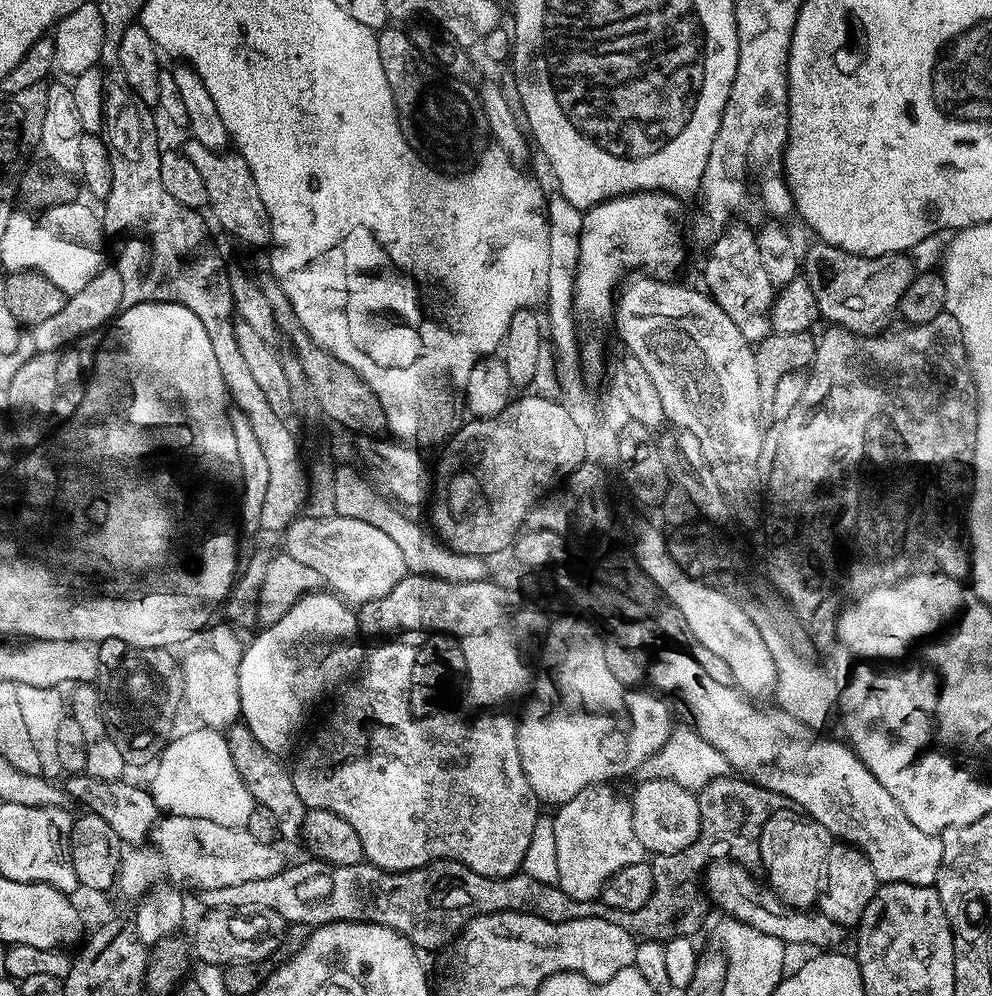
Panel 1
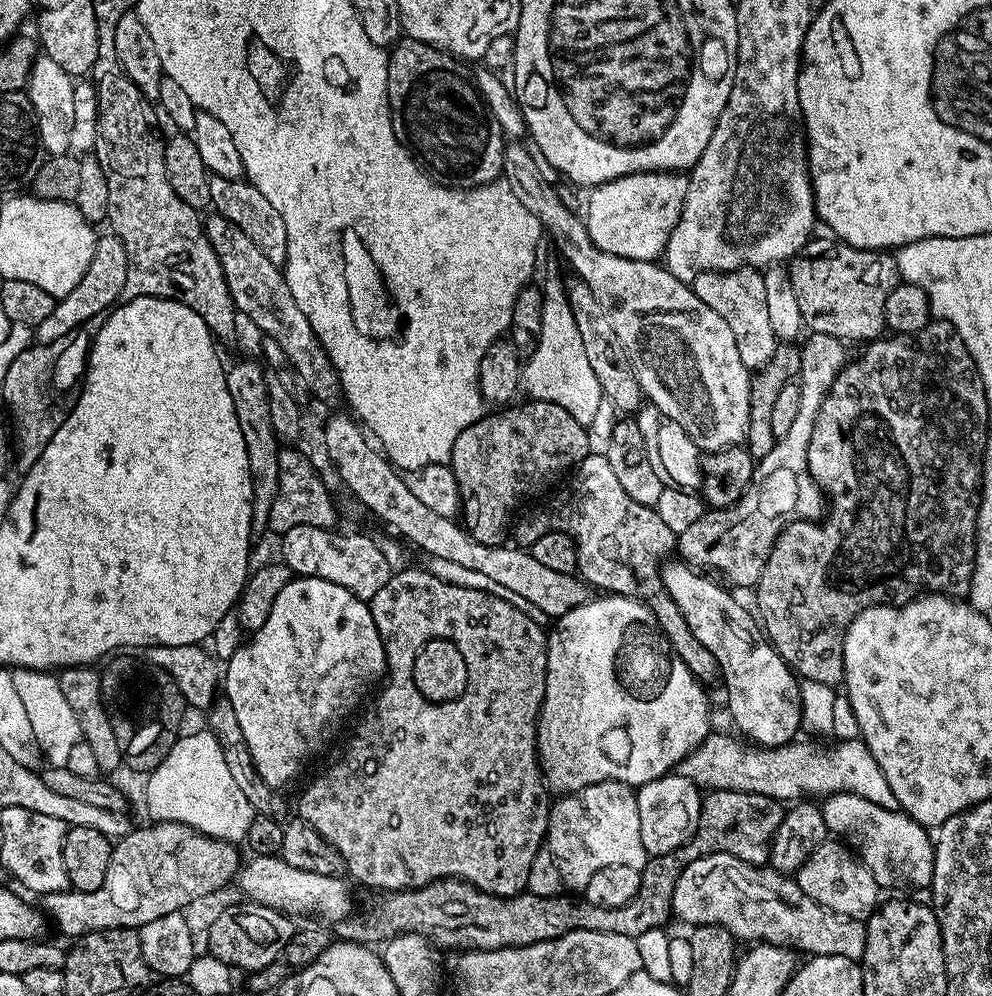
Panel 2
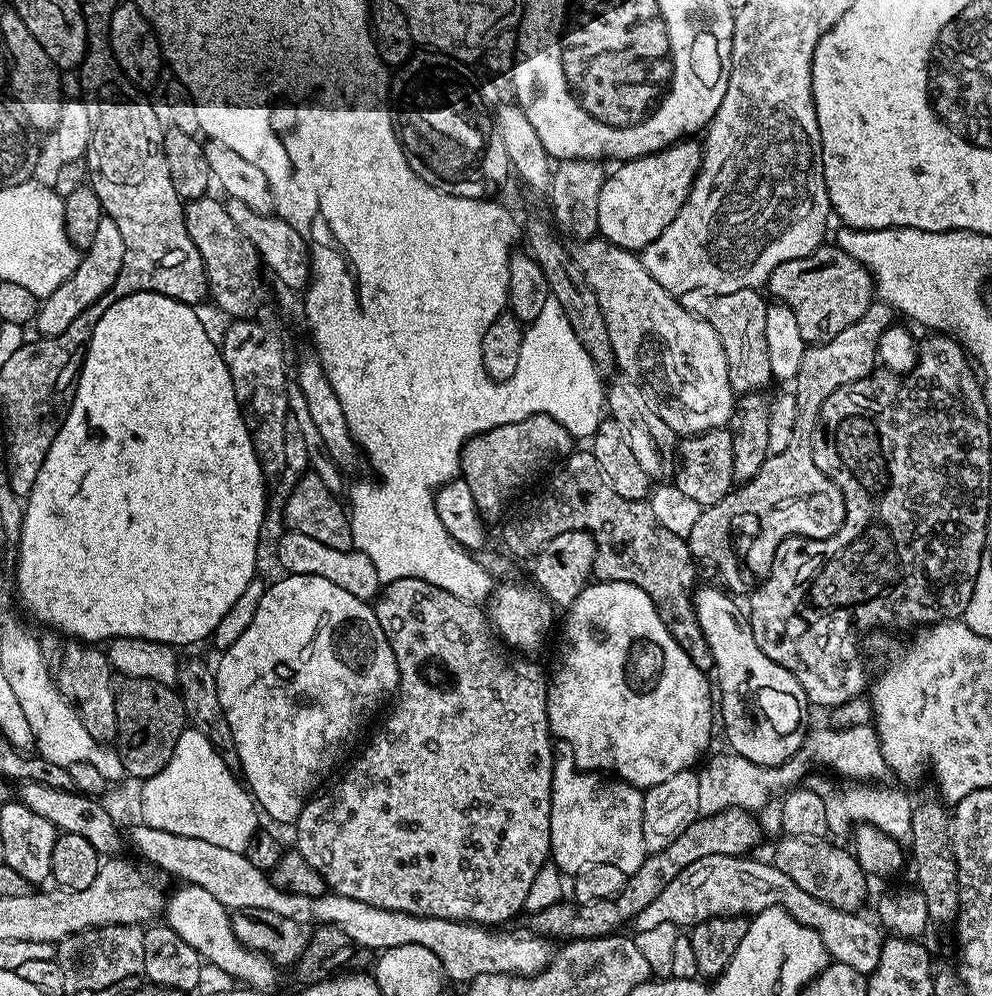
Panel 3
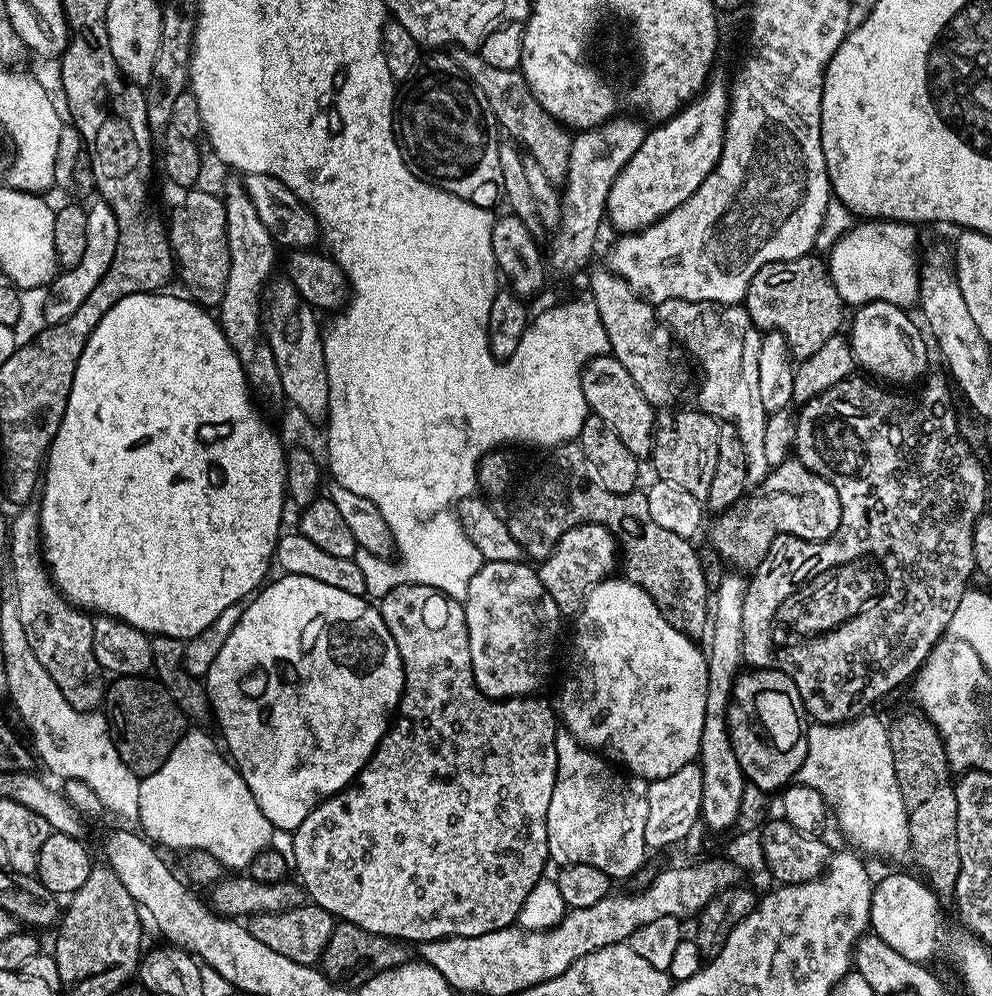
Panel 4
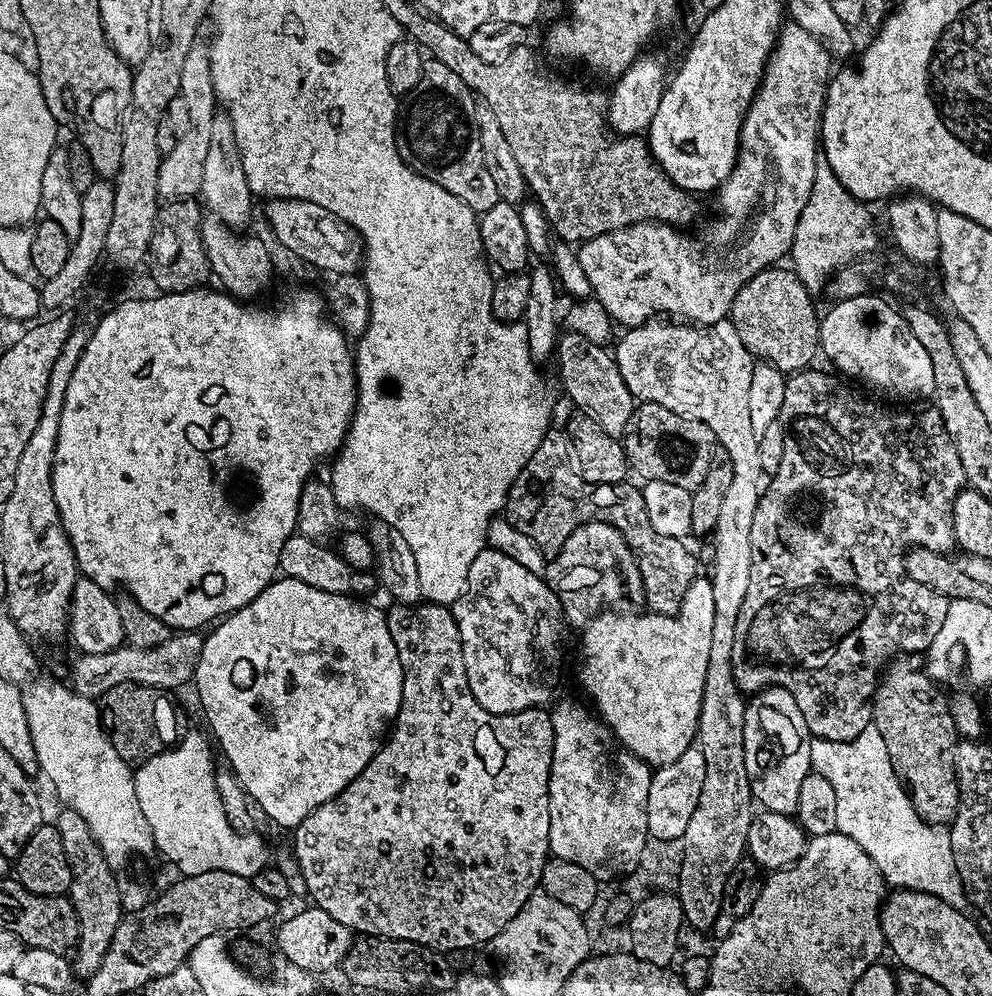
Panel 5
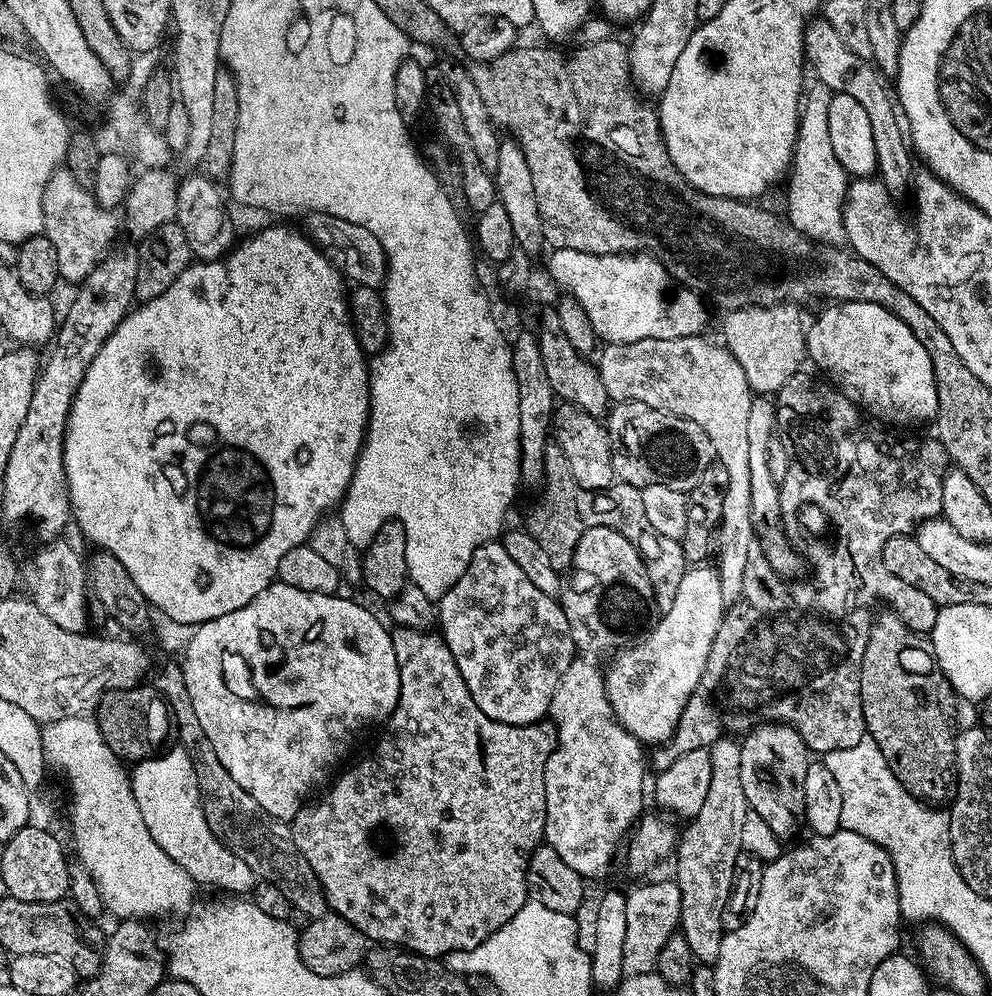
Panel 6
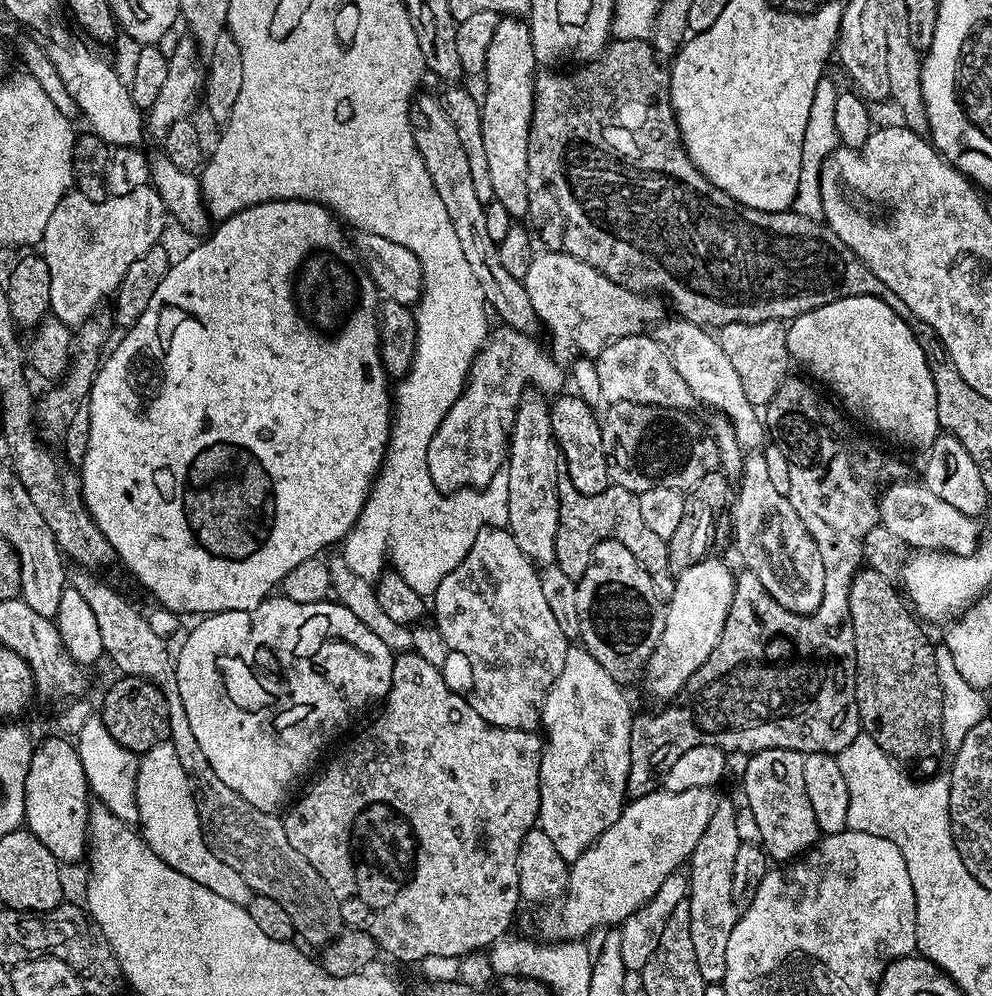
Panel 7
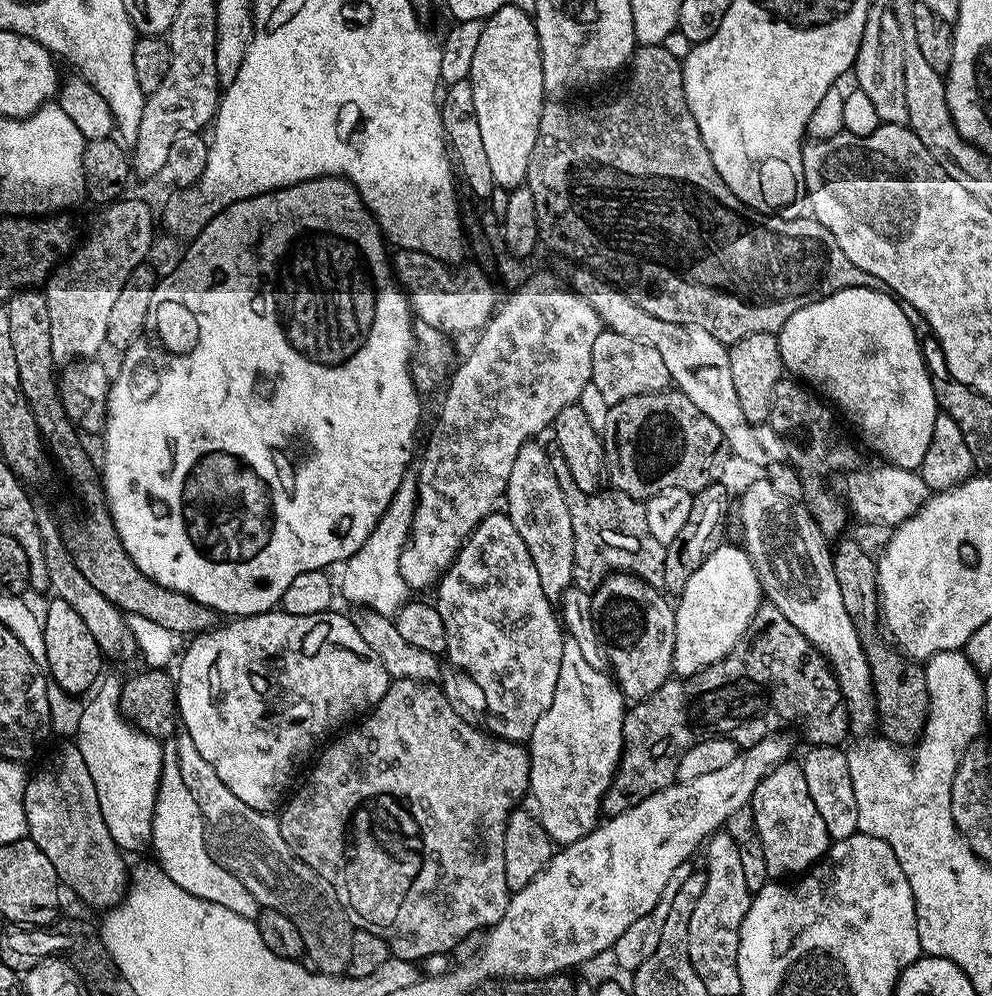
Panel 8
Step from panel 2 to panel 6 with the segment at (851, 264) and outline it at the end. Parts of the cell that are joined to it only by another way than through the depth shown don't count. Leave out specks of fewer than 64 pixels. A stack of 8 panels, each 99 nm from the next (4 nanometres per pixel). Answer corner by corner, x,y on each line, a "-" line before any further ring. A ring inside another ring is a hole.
795,303
755,304
749,308
734,308
724,320
723,343
738,358
746,374
746,382
756,394
775,394
781,386
801,371
806,360
806,324
800,321

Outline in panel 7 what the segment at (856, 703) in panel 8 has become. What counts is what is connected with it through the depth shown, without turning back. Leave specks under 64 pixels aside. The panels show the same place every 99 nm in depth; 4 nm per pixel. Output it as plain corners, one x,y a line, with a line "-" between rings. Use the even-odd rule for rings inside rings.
752,450
744,457
744,471
739,477
740,493
735,493
732,512
732,528
736,531
736,552
744,559
743,567
749,572
758,574
762,586
786,610
811,614
818,610
822,594
826,590
826,566
822,566
822,554
816,545
816,539
806,530
798,510
790,506
788,497
774,487
774,481
766,471
766,458
763,451

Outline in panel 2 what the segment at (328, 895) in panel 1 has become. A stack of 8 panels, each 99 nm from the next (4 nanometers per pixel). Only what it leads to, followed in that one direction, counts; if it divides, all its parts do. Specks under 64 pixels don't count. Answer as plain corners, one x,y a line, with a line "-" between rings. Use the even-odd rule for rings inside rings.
734,790
709,791
700,802
700,821
696,835
684,847
674,850
669,856
654,856
649,859
648,865
640,874
640,889
638,894
626,906
621,908
607,908
594,906
589,900
577,898
572,894
559,896
539,896
530,891
519,892
517,896
491,896
465,880
455,880
448,876
444,880
435,880
421,888
407,888
404,892
390,892
381,895
380,901
369,910
365,916
357,915
347,922
339,925
339,935
343,939
353,942
373,942
372,940
387,941
389,938
399,936
401,932
413,932
424,936
441,949
456,948
459,944
468,944
469,949
482,948
517,948
543,940
562,938
562,934
570,934
574,930
602,930
610,934
626,934
637,936
651,928
664,928
667,920
673,919
672,899
676,880
682,870
690,862
700,856
709,856
712,852
731,852
738,858
751,861
752,848
748,843
760,844
771,841
782,822
786,808
779,800
771,800
768,796
754,794
753,792
735,792

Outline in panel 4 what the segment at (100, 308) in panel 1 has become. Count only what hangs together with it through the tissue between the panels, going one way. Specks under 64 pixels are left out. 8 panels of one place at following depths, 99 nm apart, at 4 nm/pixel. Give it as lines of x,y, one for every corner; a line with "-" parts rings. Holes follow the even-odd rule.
96,198
92,202
93,204
86,208
86,250
82,250
82,258
74,267
63,269
52,283
47,285
48,297
44,300
45,325
61,324
66,318
70,318
70,314
74,314
74,310
78,310
78,306
82,306
82,302
86,302
86,298
90,298
90,290
94,290
94,286
102,282
116,253
120,227
114,210
110,210
105,200

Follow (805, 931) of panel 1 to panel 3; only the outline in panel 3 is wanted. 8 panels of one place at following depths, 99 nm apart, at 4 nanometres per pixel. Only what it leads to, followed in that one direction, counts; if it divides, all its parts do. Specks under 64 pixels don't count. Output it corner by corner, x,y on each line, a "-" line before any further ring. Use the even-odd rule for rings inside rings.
748,856
698,858
698,862
681,870
674,882
670,882
670,886
666,886
666,890
662,890
662,894
658,894
658,898
654,898
654,902
642,910
642,914
630,921
631,931
651,930
654,926
662,926
662,922
670,922
688,930
715,916
748,918
767,908
781,908
802,926
810,926
810,930
822,938
822,946
826,946
829,957
835,963
854,966
854,970
865,974
876,969
885,937
880,936
881,929
875,923
872,925
866,917
860,916
864,914
844,912
806,894
806,890
801,890
793,880
786,878
786,874
782,874
775,863
763,864
760,860
752,859

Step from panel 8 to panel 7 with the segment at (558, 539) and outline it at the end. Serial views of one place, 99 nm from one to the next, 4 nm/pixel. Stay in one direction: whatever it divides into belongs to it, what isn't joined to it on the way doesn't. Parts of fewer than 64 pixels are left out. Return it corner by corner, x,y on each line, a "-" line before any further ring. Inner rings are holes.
526,390
520,395
520,405
512,423
506,453
508,473
508,522
514,542
533,564
543,566
556,559
554,542
560,525
558,476
562,471
560,448
550,422
550,400
543,392

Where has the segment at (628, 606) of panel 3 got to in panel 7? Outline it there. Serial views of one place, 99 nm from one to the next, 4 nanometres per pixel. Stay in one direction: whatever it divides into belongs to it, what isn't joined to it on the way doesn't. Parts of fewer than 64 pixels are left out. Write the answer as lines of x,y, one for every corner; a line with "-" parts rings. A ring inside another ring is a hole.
705,558
700,564
682,570
675,577
676,585
672,599
667,601
664,614
662,638
644,668
642,685
660,702
671,701
682,690
682,686
696,673
698,666
710,658
718,638
726,626
732,595
736,589
734,572
720,560

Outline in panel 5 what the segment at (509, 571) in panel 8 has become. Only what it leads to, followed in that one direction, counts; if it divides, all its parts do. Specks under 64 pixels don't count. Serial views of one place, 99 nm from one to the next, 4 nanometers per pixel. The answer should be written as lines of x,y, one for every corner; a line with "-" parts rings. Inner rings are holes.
485,547
478,558
470,562
466,586
450,607
458,628
466,678
478,706
496,716
505,716
547,705
556,688
556,675
560,672
560,639
566,629
564,613
547,580
530,574
530,570
514,562
514,558
506,558
506,554

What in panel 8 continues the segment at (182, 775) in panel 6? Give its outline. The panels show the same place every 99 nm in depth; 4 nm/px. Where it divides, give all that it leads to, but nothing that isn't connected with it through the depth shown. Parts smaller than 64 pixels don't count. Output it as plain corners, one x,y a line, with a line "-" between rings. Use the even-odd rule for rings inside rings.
172,750
165,751
160,770
160,785
152,814
150,848
151,851
156,851
155,863
159,864
167,876
174,878
174,882
178,882
182,890
206,902
226,906
226,910
234,910
234,914
249,918
260,915
262,909
254,894
250,894
250,890
246,890
246,886
242,886
242,882
238,882
238,878
227,872
206,850
204,823
198,810
198,802
194,802
194,794
190,794
182,778
182,770
178,770
176,753

